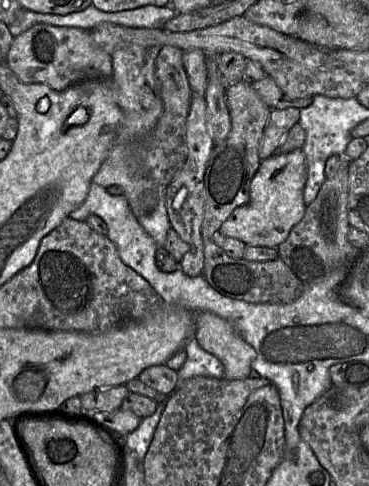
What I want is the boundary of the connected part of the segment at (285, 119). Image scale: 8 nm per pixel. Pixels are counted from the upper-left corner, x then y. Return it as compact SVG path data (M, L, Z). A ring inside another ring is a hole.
M298 108L272 109L259 146L260 160L277 152L284 137L296 123L299 123L299 119Z

